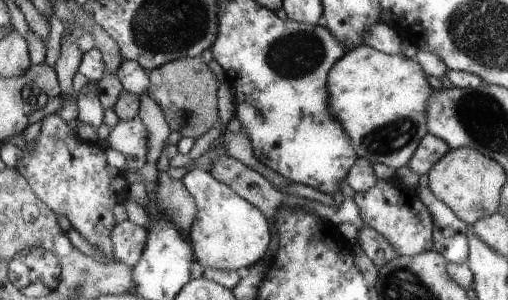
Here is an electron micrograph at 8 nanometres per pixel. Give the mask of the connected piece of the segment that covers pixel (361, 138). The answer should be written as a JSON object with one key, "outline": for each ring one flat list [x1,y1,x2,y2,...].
{"outline":[[361,44,350,49,333,64,328,75,328,103,330,112,344,125,352,138,353,149,359,161,364,163,385,164,394,170,407,165,416,153,422,137,428,135,427,107,434,92,417,59,403,54,386,54]]}

